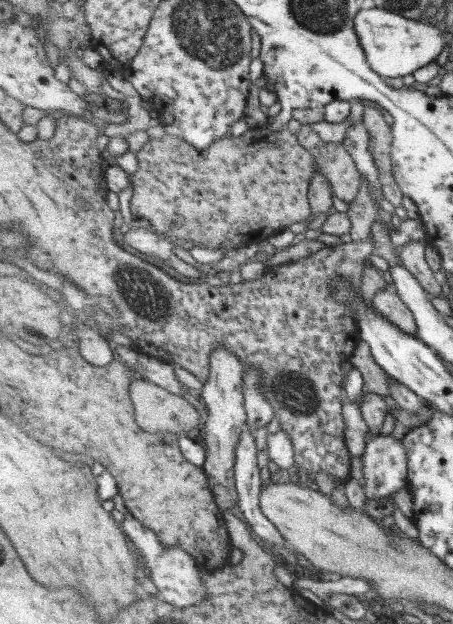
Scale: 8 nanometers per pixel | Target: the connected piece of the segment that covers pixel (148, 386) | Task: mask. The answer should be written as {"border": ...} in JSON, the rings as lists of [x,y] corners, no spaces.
{"border":[[[135,379],[131,383],[131,397],[135,406],[138,424],[148,432],[173,432],[179,436],[195,435],[200,433],[205,414],[200,406],[186,395],[169,393],[160,385],[151,380]]]}

